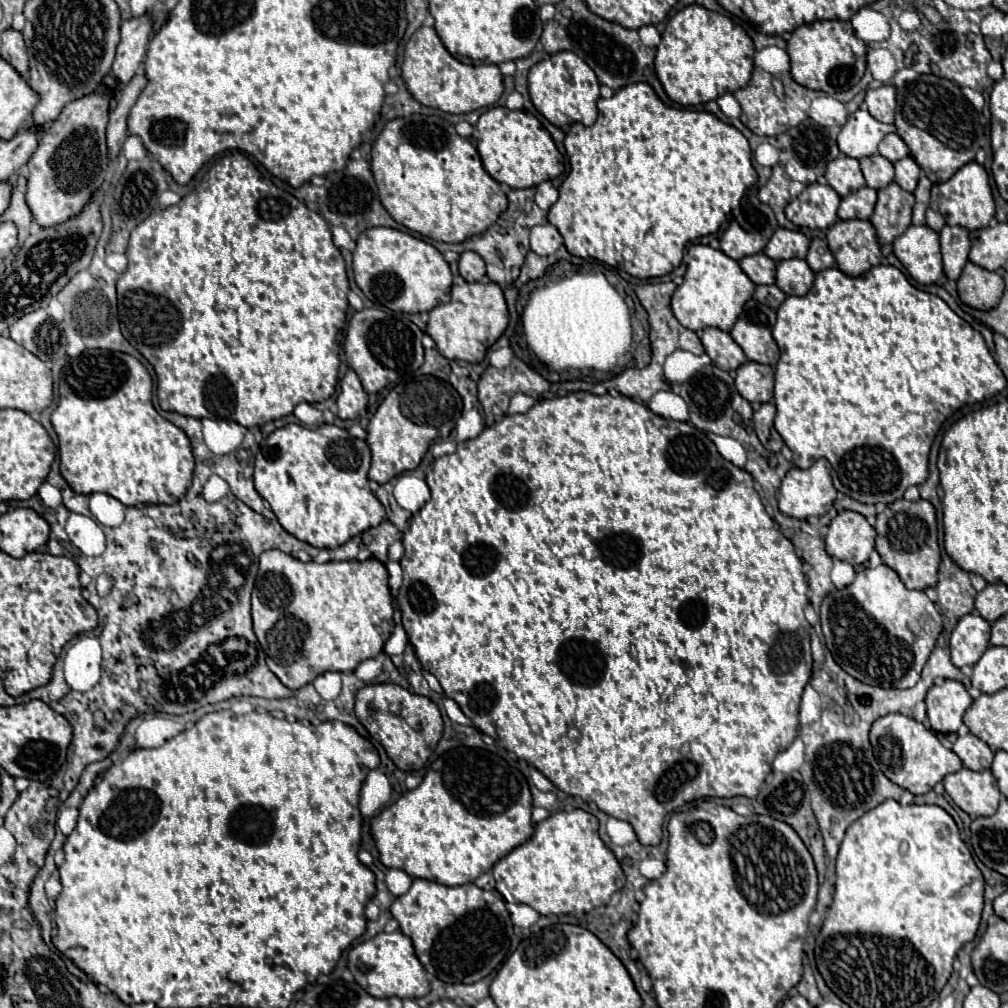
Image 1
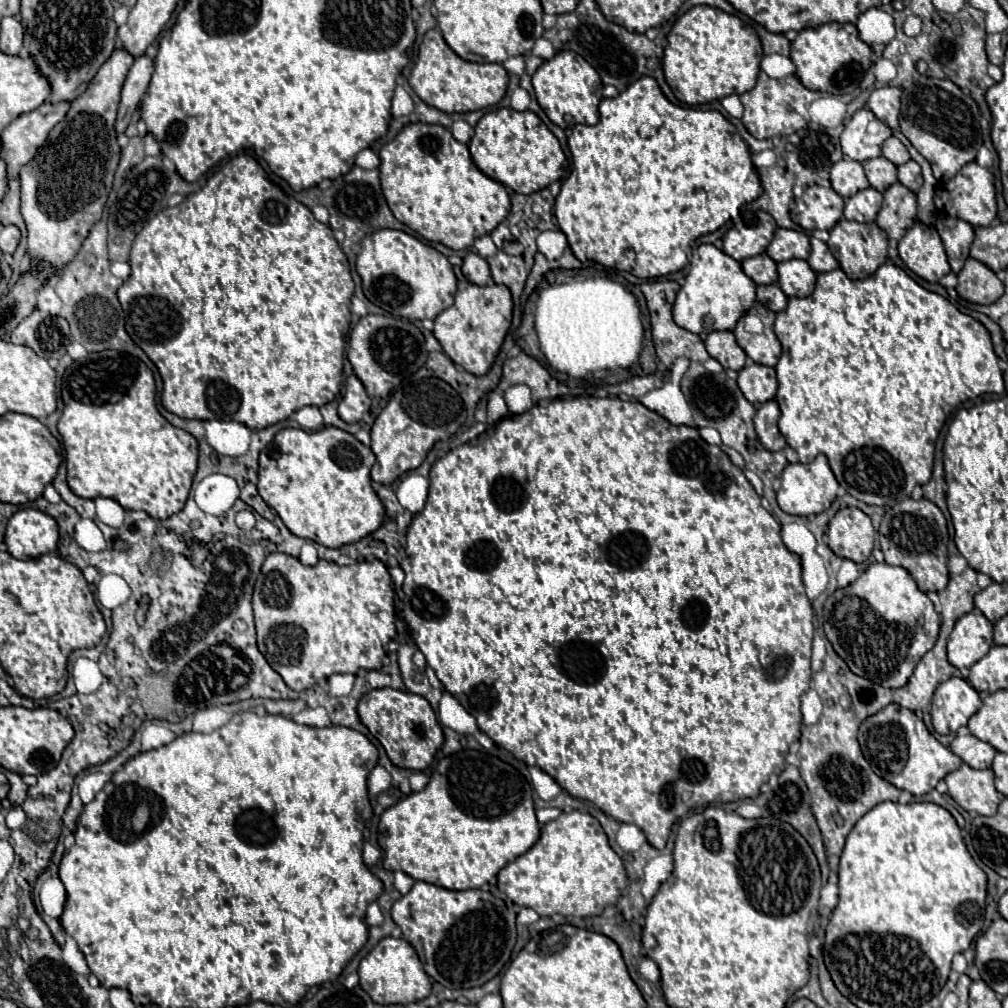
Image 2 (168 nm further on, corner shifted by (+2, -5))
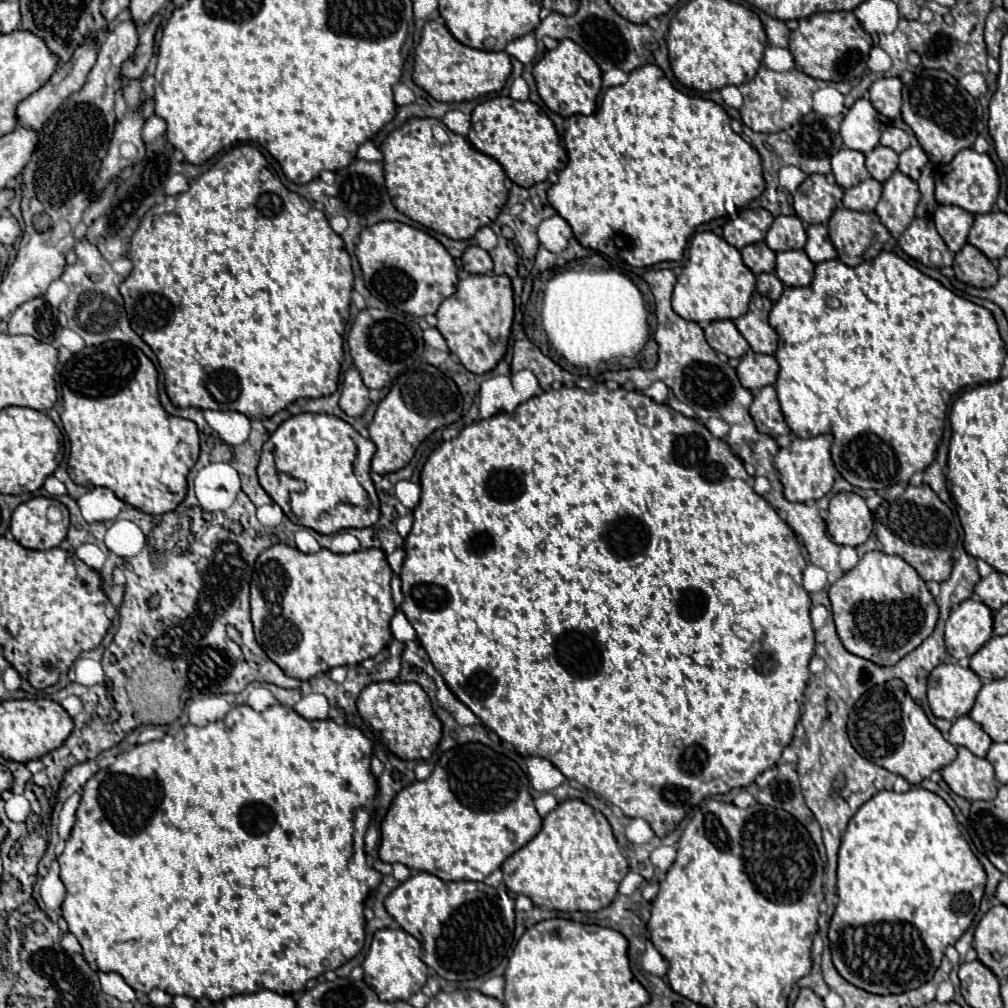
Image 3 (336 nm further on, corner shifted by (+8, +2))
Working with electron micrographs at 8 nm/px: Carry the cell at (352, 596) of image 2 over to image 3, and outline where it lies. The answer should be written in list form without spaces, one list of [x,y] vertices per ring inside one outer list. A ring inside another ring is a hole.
[[[278,543],[278,545],[272,545],[268,547],[266,551],[262,551],[256,559],[256,567],[254,567],[254,575],[252,575],[252,581],[250,581],[250,609],[252,609],[252,623],[254,623],[254,633],[256,633],[256,641],[258,645],[264,649],[264,653],[288,675],[288,677],[294,677],[294,679],[310,679],[314,677],[316,673],[324,673],[332,667],[338,667],[338,665],[358,665],[360,661],[364,659],[370,659],[370,657],[376,657],[392,639],[392,633],[390,633],[390,619],[396,611],[394,607],[394,601],[392,601],[392,591],[390,591],[390,579],[392,579],[392,569],[386,561],[386,555],[382,549],[362,549],[362,551],[354,551],[354,553],[348,553],[348,555],[336,555],[328,549],[320,549],[318,553],[312,553],[312,555],[306,555],[306,553],[300,553],[298,549],[294,547],[288,547],[284,543]]]

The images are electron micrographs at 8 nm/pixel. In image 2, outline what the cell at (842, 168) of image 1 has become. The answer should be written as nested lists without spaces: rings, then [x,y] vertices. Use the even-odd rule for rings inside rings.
[[[844,158],[840,162],[836,162],[832,166],[832,172],[830,172],[830,182],[832,182],[832,188],[844,198],[848,200],[850,196],[854,196],[856,192],[860,190],[866,190],[870,184],[868,184],[868,178],[864,174],[864,168],[860,162],[856,160],[850,160],[850,158]]]

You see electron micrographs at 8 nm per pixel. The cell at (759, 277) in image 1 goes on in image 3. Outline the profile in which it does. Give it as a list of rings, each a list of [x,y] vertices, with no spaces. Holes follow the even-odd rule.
[[[764,241],[744,247],[742,249],[742,259],[744,259],[744,265],[754,275],[770,273],[770,271],[774,271],[774,265],[776,265],[776,253],[772,249],[768,249],[768,245]]]

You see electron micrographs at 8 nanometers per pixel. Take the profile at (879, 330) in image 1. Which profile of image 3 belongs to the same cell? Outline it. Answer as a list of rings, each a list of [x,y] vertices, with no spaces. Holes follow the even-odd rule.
[[[882,251],[878,257],[858,267],[848,267],[840,259],[818,263],[814,271],[814,279],[808,287],[786,287],[784,289],[782,297],[774,303],[770,311],[770,325],[778,333],[778,341],[780,341],[778,351],[774,353],[780,365],[778,379],[776,379],[776,393],[778,393],[778,401],[780,401],[786,425],[800,439],[812,439],[822,433],[830,433],[834,437],[832,461],[836,465],[836,471],[850,485],[860,487],[860,489],[888,489],[902,481],[908,483],[908,479],[914,473],[924,471],[936,457],[936,449],[942,439],[946,407],[952,395],[962,387],[974,387],[974,385],[986,385],[986,383],[998,381],[1002,361],[1006,357],[1004,341],[1000,339],[996,321],[990,315],[990,311],[974,305],[968,299],[954,295],[944,285],[930,279],[928,275],[924,275],[922,271],[918,271],[916,267],[912,267],[910,263],[906,263],[896,253],[890,253],[890,251]]]

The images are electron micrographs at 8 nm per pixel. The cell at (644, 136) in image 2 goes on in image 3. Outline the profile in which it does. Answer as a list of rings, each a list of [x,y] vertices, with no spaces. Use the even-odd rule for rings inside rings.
[[[644,65],[640,69],[634,69],[624,85],[610,87],[602,93],[600,105],[592,115],[572,115],[568,119],[568,129],[564,133],[564,145],[568,151],[568,165],[558,173],[558,183],[548,189],[548,201],[550,205],[562,215],[568,225],[574,231],[574,237],[578,243],[586,249],[594,249],[614,261],[624,261],[632,267],[650,267],[662,261],[680,261],[686,249],[686,243],[690,235],[694,233],[696,225],[708,223],[713,219],[718,219],[722,215],[732,215],[740,208],[749,204],[753,199],[764,191],[766,183],[762,179],[762,165],[760,165],[760,155],[752,145],[748,145],[740,135],[736,135],[730,127],[730,117],[728,113],[716,105],[710,99],[700,99],[700,97],[690,97],[680,93],[678,89],[672,87],[672,83],[664,77],[662,69],[658,65]]]

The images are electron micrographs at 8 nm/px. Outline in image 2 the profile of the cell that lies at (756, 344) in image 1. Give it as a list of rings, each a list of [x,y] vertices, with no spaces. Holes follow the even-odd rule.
[[[768,310],[766,316],[760,316],[760,320],[764,322],[764,332],[762,334],[750,334],[744,330],[744,322],[740,320],[734,334],[738,344],[742,346],[742,350],[758,364],[764,366],[776,366],[778,358],[780,358],[780,342],[774,334],[774,312]]]

